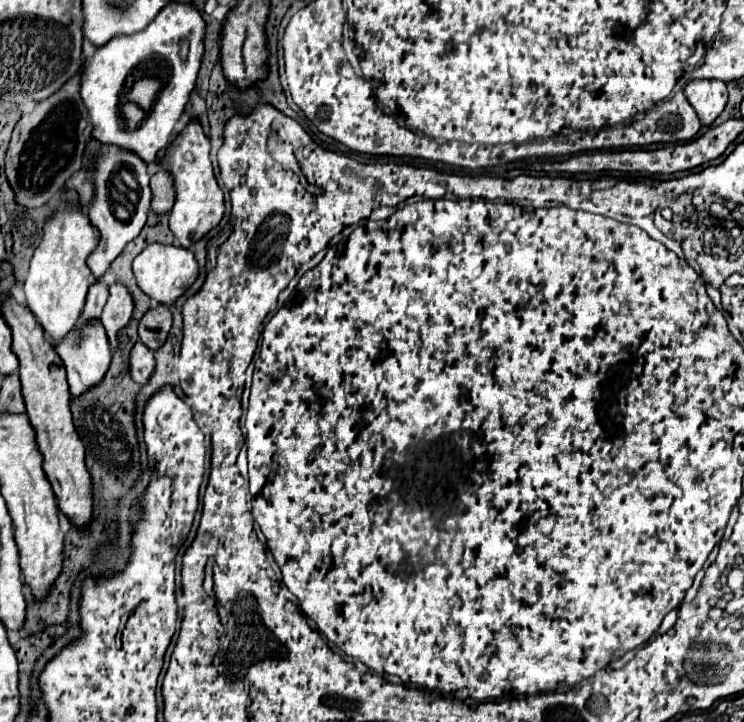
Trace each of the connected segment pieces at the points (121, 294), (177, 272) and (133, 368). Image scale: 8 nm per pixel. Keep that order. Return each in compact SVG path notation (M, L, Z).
M110 284L110 296L102 312L102 324L106 328L106 334L110 338L110 346L116 346L116 334L120 328L124 328L132 316L132 296L128 294L126 286L122 284Z
M150 244L146 246L132 262L134 276L138 286L160 304L172 304L198 276L198 264L194 260L192 250L176 246L176 244Z
M136 342L136 346L130 352L130 376L132 376L132 380L138 384L146 384L152 370L154 370L152 352L142 342Z

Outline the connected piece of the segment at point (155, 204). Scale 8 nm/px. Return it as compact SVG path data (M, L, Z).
M156 172L150 180L150 188L152 188L152 212L154 214L168 214L174 206L174 186L170 182L168 172Z

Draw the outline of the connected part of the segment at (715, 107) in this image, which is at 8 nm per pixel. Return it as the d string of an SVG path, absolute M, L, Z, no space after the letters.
M692 80L686 84L684 94L704 126L710 126L728 102L728 90L722 80Z

